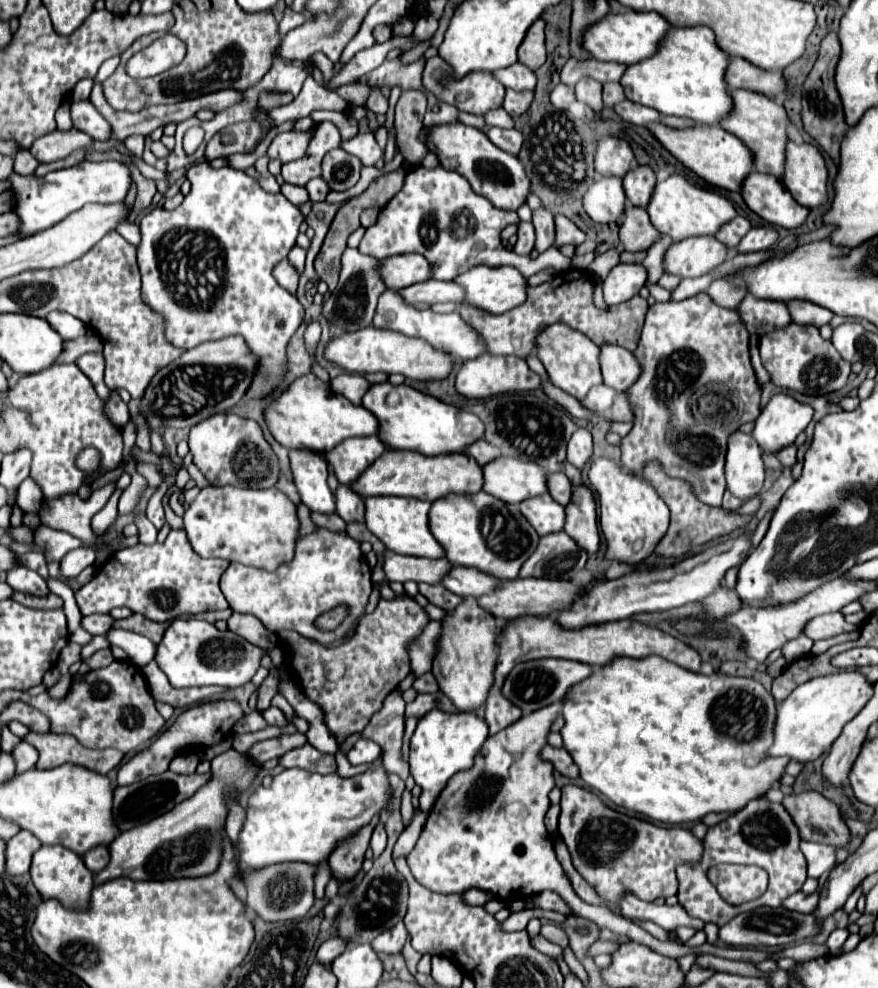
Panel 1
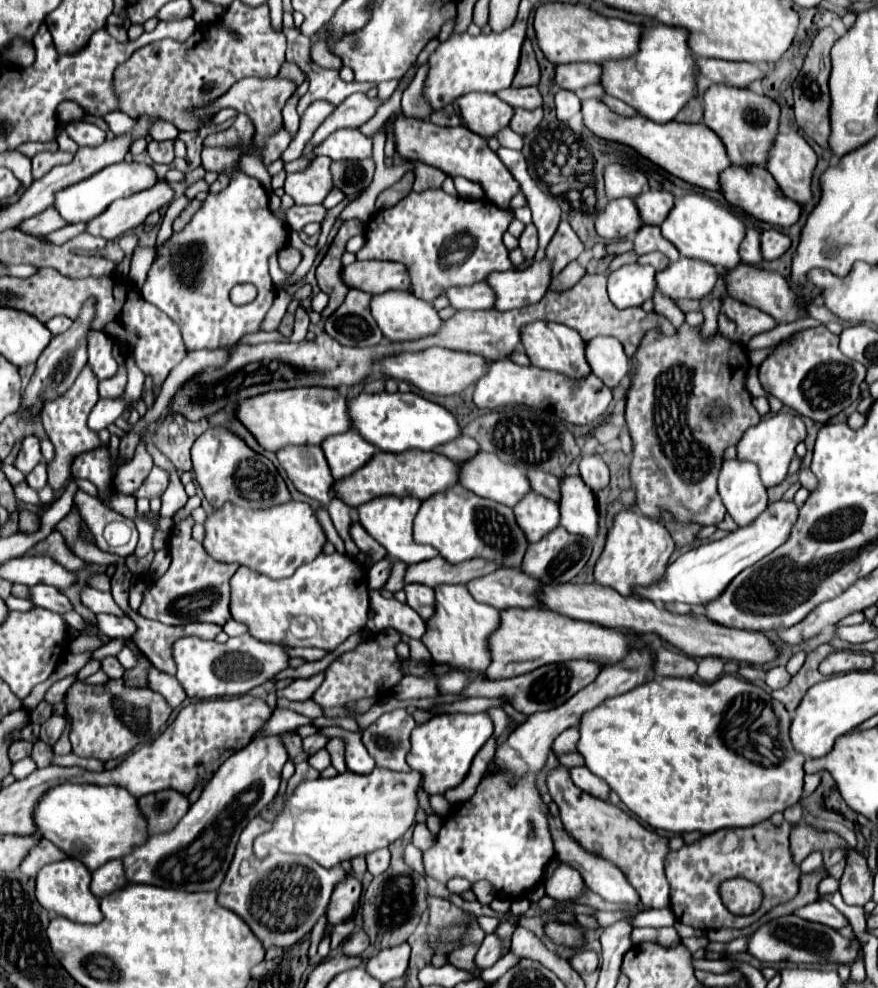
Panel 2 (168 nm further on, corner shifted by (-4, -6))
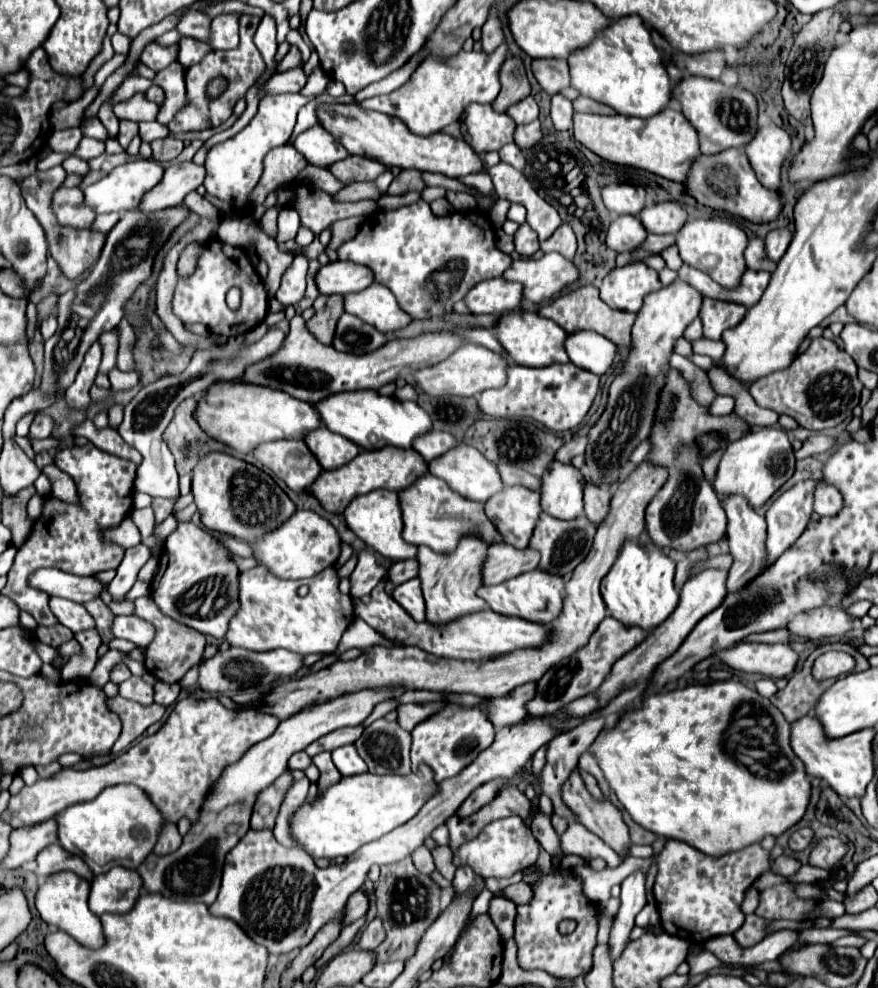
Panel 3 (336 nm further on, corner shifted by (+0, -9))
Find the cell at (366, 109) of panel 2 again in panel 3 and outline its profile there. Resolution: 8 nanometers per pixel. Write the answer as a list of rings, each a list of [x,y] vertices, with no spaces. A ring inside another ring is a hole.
[[[502,42],[492,54],[476,52],[476,50],[462,50],[454,56],[428,56],[412,74],[412,78],[402,84],[398,90],[374,96],[360,106],[364,110],[376,110],[388,116],[400,118],[414,134],[428,136],[434,132],[440,132],[444,126],[460,120],[464,108],[470,102],[482,102],[492,104],[500,92],[500,66],[504,64],[508,54],[508,44]]]

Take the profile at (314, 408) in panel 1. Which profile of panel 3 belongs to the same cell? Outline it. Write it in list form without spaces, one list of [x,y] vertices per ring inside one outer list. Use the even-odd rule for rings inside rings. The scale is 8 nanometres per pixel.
[[[216,382],[208,394],[200,398],[196,408],[196,420],[208,432],[208,436],[232,446],[242,454],[252,454],[258,444],[270,440],[304,440],[304,436],[316,428],[322,428],[322,418],[316,406],[304,400],[292,398],[286,392],[242,384],[242,382]]]

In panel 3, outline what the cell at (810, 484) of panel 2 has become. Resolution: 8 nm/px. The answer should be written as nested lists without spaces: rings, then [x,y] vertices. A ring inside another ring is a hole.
[[[818,482],[814,490],[814,512],[820,516],[834,516],[842,508],[842,496],[840,492],[828,484],[828,482]]]

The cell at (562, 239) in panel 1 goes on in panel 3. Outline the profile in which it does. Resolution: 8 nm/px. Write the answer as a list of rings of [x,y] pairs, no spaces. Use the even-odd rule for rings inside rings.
[[[562,224],[548,240],[540,242],[540,250],[542,252],[552,252],[556,250],[558,254],[562,254],[566,260],[572,260],[576,254],[576,236],[572,232],[572,228],[568,224]]]

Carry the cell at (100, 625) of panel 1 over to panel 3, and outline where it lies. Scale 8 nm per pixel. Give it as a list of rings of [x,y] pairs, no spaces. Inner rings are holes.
[[[116,616],[110,632],[114,638],[130,640],[138,648],[146,648],[154,638],[154,626],[138,616]]]

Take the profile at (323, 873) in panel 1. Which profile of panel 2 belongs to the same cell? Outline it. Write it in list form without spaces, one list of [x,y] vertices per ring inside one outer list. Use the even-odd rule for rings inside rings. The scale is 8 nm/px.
[[[324,917],[314,925],[310,933],[311,943],[308,950],[308,956],[310,959],[314,958],[317,954],[318,945],[320,943],[320,939],[322,939],[322,933],[324,933]]]

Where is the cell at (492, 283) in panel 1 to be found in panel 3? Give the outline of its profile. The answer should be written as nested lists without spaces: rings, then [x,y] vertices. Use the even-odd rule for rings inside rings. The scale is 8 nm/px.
[[[550,252],[536,260],[514,260],[512,268],[504,272],[502,278],[508,282],[522,284],[522,296],[534,304],[540,304],[558,294],[566,284],[574,282],[578,278],[578,270],[558,252]]]

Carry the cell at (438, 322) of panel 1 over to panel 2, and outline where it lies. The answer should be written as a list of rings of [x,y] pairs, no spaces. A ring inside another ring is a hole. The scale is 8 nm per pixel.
[[[384,291],[380,295],[372,295],[370,309],[372,309],[372,317],[380,325],[380,331],[390,341],[408,341],[408,339],[420,339],[424,335],[432,335],[436,333],[442,321],[430,303],[412,297],[410,291]]]

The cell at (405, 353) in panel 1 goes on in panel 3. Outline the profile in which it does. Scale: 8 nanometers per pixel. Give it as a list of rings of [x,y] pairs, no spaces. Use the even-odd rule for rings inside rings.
[[[464,344],[446,360],[434,366],[420,368],[412,372],[412,376],[416,380],[416,386],[428,396],[476,396],[488,388],[500,388],[506,382],[506,366],[508,360],[490,352],[488,348],[476,344]]]

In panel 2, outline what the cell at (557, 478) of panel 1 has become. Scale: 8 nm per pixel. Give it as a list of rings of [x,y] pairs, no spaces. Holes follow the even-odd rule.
[[[530,469],[526,475],[532,485],[532,491],[536,491],[552,501],[560,499],[560,481],[554,475],[544,473],[544,471],[534,471],[534,469]]]

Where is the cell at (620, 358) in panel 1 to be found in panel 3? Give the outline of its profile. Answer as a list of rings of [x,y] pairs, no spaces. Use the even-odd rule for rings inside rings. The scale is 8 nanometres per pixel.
[[[590,330],[570,334],[564,346],[572,364],[590,370],[596,376],[602,376],[610,370],[618,352],[616,344],[612,344],[608,338],[600,336],[598,332],[590,332]]]

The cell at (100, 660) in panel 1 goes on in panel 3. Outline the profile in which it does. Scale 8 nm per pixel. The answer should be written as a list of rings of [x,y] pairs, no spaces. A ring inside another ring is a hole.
[[[116,664],[114,668],[112,668],[112,672],[110,672],[110,680],[114,682],[114,684],[120,684],[120,682],[124,682],[124,680],[128,680],[132,674],[130,674],[130,670],[124,666],[124,664]]]

